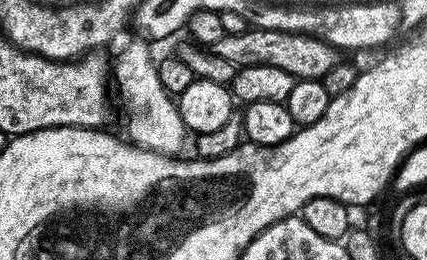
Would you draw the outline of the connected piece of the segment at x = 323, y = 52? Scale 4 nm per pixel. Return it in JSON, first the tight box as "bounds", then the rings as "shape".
{"bounds":[212,27,340,81],"shape":[[[248,27],[240,35],[226,34],[220,43],[212,46],[212,52],[220,55],[220,59],[228,59],[238,69],[244,67],[280,67],[280,71],[288,71],[300,81],[320,81],[328,71],[340,63],[339,50],[334,49],[319,37],[309,37],[303,33],[289,33],[288,31],[264,31]]]}

